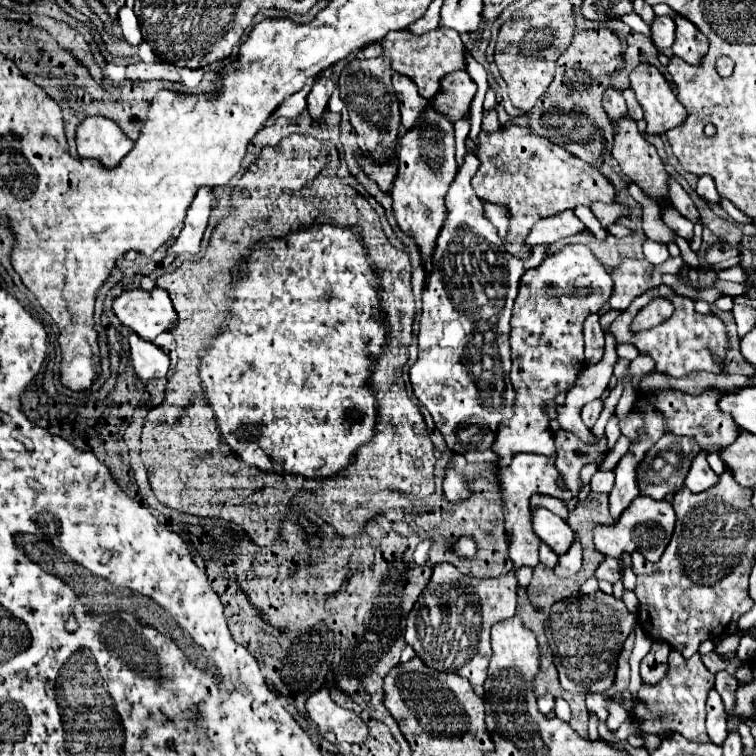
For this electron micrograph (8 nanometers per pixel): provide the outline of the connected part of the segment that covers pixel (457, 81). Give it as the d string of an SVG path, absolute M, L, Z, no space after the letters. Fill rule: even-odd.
M457 70L453 74L447 74L447 78L441 78L441 92L435 96L433 106L435 110L447 114L451 122L457 122L469 112L471 100L477 92L477 84L465 70Z

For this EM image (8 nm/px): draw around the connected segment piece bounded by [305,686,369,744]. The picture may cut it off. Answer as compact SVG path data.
M321 688L307 698L307 714L317 724L319 732L333 744L363 744L369 738L369 728L363 718L335 704L329 688Z

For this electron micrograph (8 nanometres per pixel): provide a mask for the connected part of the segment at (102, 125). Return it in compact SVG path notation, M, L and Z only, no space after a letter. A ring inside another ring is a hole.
M87 116L77 128L77 154L81 158L97 158L109 168L117 166L131 146L133 140L111 118Z

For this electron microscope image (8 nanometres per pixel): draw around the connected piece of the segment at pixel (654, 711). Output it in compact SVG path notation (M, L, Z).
M671 648L665 678L659 680L657 684L643 682L637 692L637 700L635 700L637 718L639 720L663 718L665 730L679 732L689 742L709 742L709 736L705 732L705 700L713 684L715 684L715 676L705 668L699 652L685 660L675 648Z

